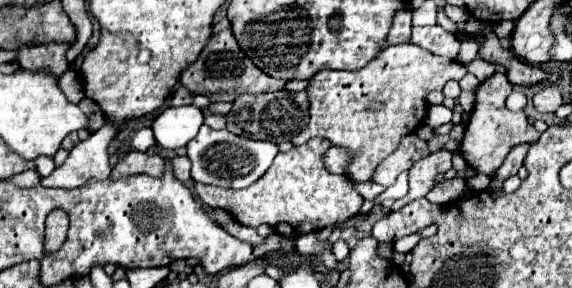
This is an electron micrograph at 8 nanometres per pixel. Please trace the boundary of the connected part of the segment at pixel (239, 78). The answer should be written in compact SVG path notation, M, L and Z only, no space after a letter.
M223 30L209 38L199 58L181 72L181 84L193 94L207 96L211 102L233 102L239 94L263 94L285 88L283 80L263 74L263 70L259 70L245 54L239 52L231 30Z

